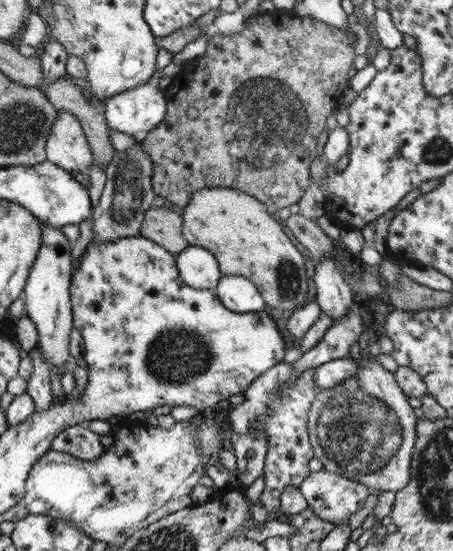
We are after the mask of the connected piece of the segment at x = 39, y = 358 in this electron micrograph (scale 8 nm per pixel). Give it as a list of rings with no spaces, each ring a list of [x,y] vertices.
[[[35,345],[25,352],[32,360],[32,375],[24,381],[24,390],[34,402],[34,412],[47,410],[53,400],[52,390],[50,390],[48,363],[44,361],[44,355],[40,351],[39,346]]]

